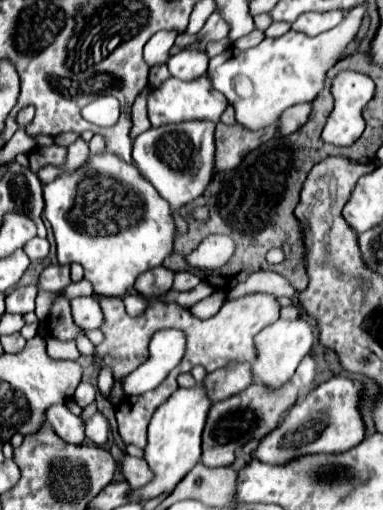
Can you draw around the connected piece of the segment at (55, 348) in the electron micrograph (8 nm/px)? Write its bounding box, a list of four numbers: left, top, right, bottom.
[47,336,81,360]

